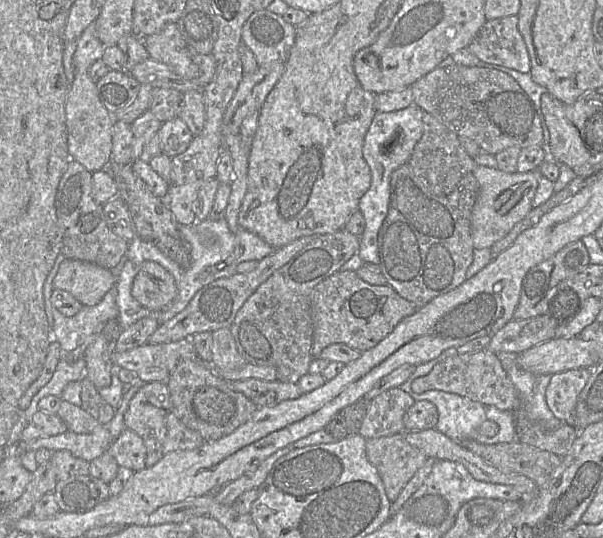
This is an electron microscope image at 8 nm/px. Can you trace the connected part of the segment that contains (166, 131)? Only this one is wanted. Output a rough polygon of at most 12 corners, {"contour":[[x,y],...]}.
{"contour":[[179,117],[164,122],[157,134],[170,158],[183,153],[193,138]]}

